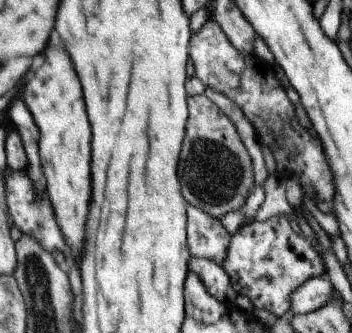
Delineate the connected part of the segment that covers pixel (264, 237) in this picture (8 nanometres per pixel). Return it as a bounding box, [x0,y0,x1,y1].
[222,216,327,317]

